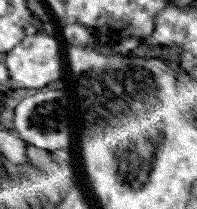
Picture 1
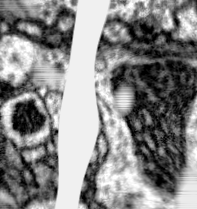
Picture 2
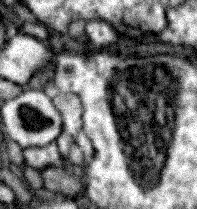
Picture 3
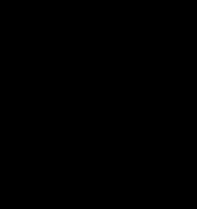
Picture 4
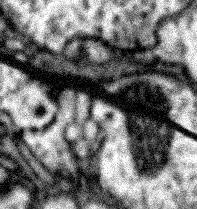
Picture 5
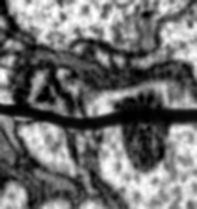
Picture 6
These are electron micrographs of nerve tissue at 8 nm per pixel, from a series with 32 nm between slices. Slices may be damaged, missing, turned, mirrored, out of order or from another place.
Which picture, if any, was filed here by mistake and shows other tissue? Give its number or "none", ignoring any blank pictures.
none

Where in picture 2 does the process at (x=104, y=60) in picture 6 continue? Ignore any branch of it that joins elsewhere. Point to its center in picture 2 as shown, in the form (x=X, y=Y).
(x=118, y=34)

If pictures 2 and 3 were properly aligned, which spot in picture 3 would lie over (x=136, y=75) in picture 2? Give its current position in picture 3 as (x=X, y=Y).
(x=129, y=74)

